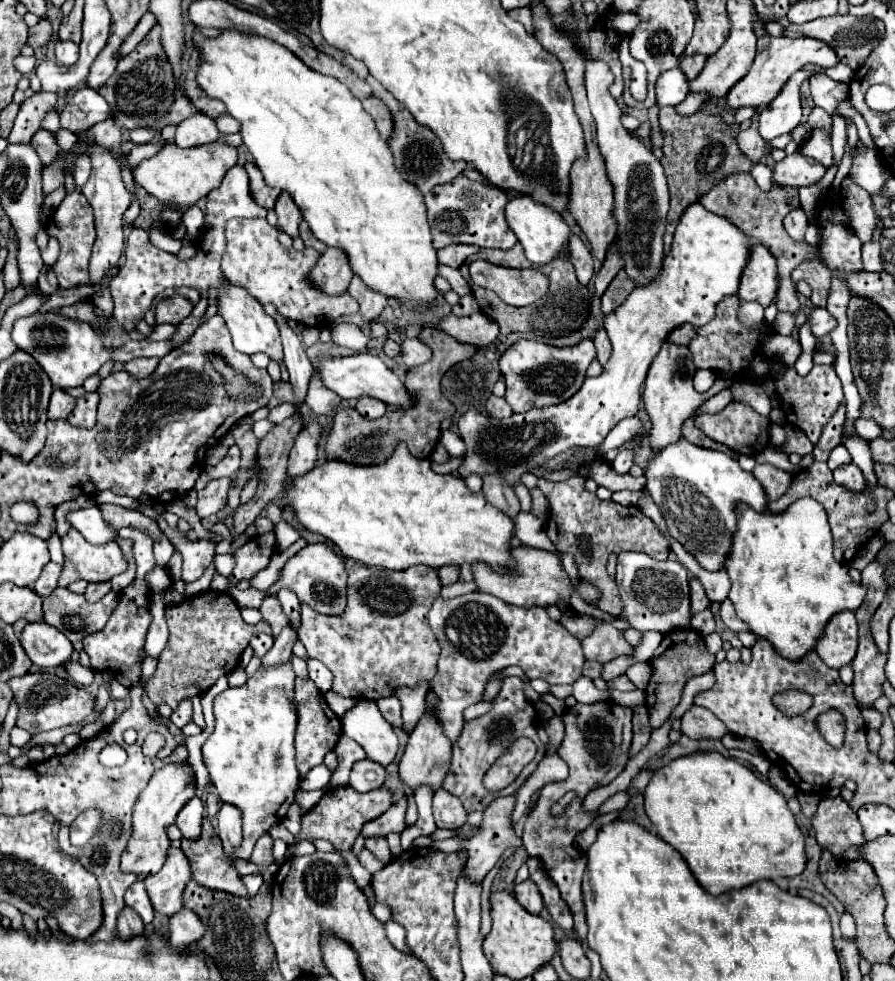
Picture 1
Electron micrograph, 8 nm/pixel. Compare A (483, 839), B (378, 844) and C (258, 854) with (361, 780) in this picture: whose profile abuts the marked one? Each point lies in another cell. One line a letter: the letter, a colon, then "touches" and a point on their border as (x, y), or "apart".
A: apart
B: apart
C: apart

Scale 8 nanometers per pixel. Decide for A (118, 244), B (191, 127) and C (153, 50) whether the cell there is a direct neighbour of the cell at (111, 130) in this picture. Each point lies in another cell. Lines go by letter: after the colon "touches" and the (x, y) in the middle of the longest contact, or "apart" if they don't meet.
A: touches (98, 143)
B: apart
C: touches (116, 123)

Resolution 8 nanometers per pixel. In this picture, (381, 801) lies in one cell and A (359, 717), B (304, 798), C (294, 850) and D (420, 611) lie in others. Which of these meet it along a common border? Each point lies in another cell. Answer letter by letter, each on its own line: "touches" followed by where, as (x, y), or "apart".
A: apart
B: touches (318, 801)
C: touches (304, 839)
D: apart

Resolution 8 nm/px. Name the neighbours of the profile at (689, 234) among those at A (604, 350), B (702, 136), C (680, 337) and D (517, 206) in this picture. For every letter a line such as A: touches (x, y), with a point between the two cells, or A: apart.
A: touches (610, 344)
B: touches (676, 226)
C: touches (681, 326)
D: apart

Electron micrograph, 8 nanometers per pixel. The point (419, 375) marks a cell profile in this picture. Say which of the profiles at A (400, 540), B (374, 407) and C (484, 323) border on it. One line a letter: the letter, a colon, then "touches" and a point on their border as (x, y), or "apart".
A: touches (383, 461)
B: touches (367, 417)
C: touches (458, 340)

